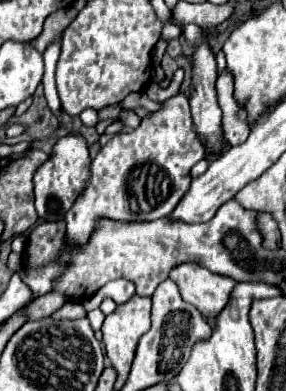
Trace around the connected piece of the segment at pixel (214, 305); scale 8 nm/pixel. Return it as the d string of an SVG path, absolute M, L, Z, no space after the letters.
M184 262L168 272L168 278L178 284L182 298L194 304L206 318L218 314L232 292L234 280L222 274L214 274L194 262Z

